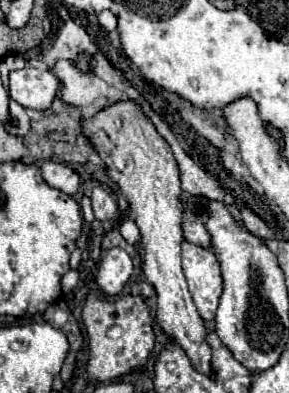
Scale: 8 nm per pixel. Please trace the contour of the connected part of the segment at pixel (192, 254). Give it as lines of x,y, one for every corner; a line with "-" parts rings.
183,243
183,273
189,283
195,307
205,321
213,321
223,293
221,263
213,251

